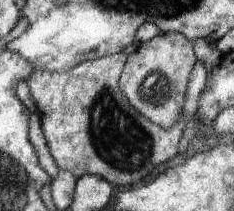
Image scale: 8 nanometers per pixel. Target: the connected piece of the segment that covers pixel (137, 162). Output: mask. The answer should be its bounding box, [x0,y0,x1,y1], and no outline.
[25,52,208,186]

